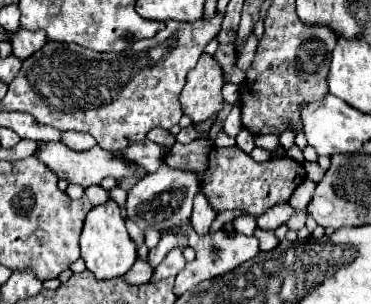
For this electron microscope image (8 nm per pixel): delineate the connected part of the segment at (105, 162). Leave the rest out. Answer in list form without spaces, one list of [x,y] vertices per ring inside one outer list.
[[[49,142],[49,144],[41,144],[41,148],[37,150],[35,156],[41,158],[61,180],[67,180],[69,184],[79,184],[79,186],[83,186],[83,188],[89,188],[89,186],[93,186],[93,184],[99,184],[99,182],[101,182],[103,178],[107,178],[107,176],[113,176],[113,178],[117,178],[117,180],[123,180],[123,178],[131,176],[133,172],[141,170],[141,168],[137,168],[135,164],[129,164],[129,162],[125,162],[125,160],[115,158],[113,154],[105,152],[105,150],[99,148],[99,146],[95,146],[95,148],[91,148],[91,150],[85,150],[85,152],[75,152],[75,150],[67,148],[63,142]]]

